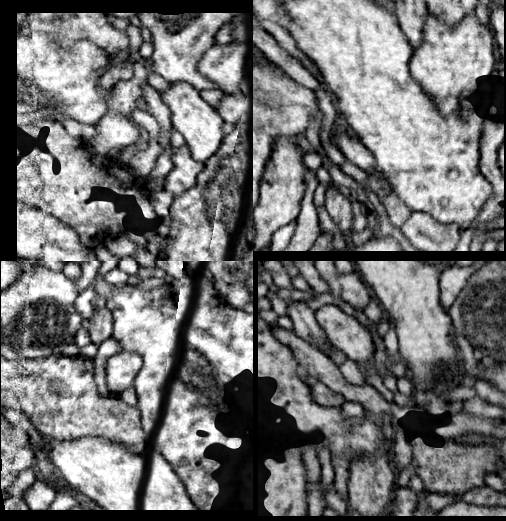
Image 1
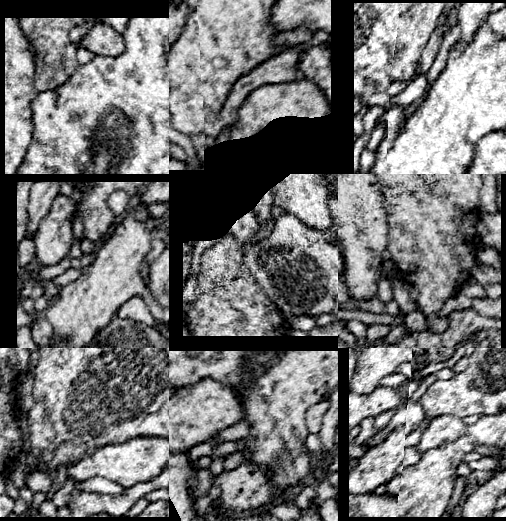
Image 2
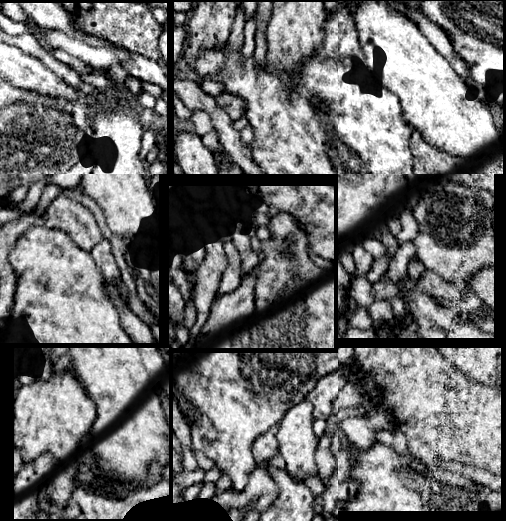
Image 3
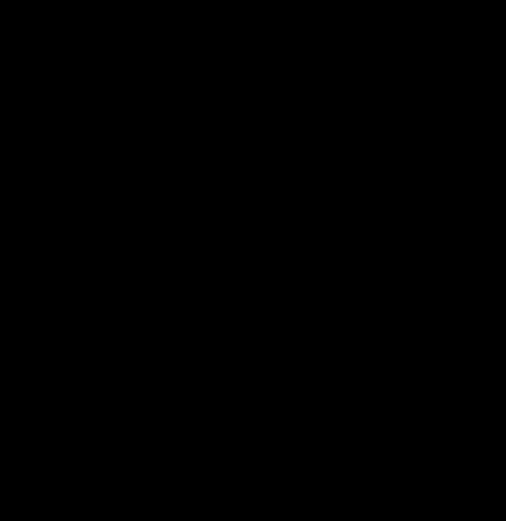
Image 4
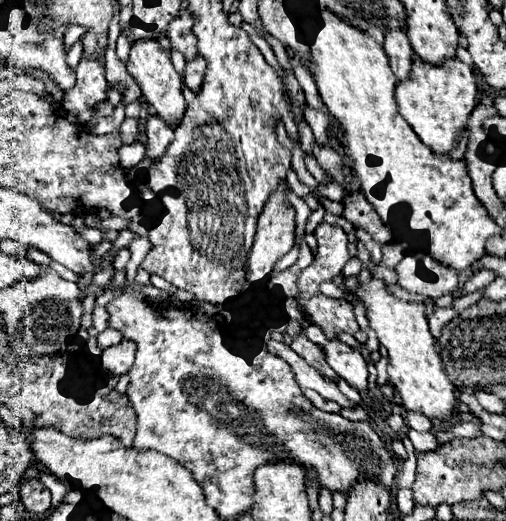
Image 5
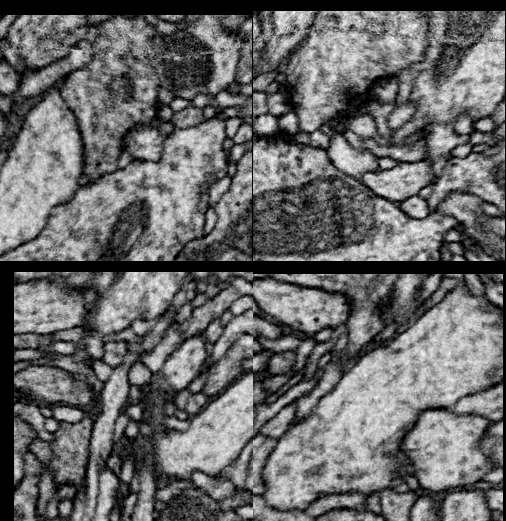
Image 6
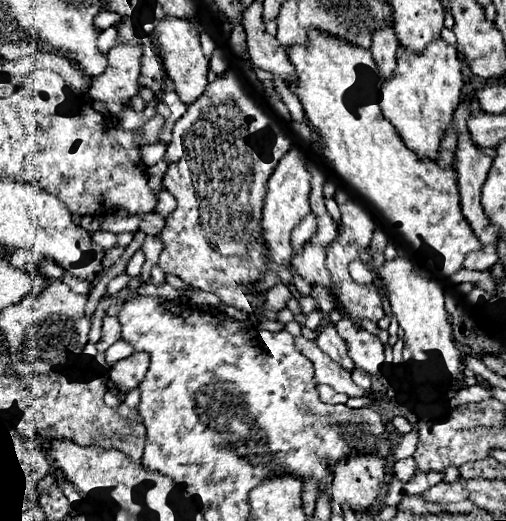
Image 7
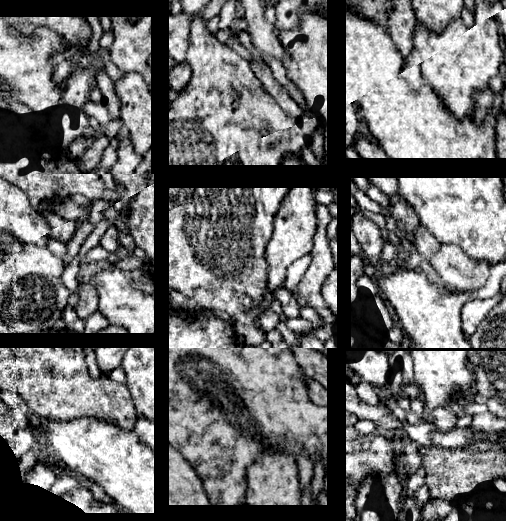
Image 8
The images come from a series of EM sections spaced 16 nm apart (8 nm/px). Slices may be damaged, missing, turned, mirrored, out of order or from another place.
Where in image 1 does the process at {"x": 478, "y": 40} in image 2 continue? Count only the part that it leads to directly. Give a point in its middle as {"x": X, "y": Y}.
{"x": 430, "y": 154}

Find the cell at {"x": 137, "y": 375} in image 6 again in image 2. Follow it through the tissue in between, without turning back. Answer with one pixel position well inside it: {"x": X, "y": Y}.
{"x": 25, "y": 253}

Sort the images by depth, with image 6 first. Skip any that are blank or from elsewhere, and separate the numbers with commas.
6, 3, 1, 8, 2, 7, 5

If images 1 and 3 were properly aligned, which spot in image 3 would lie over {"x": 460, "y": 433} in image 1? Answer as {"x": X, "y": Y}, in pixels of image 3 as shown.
{"x": 103, "y": 49}

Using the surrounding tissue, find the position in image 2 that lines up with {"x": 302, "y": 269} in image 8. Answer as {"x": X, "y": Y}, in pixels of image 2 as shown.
{"x": 102, "y": 489}

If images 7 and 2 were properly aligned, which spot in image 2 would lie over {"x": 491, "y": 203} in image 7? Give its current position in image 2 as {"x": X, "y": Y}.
{"x": 256, "y": 99}

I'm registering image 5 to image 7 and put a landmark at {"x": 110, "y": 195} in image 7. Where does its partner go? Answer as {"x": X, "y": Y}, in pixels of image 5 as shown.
{"x": 89, "y": 197}

